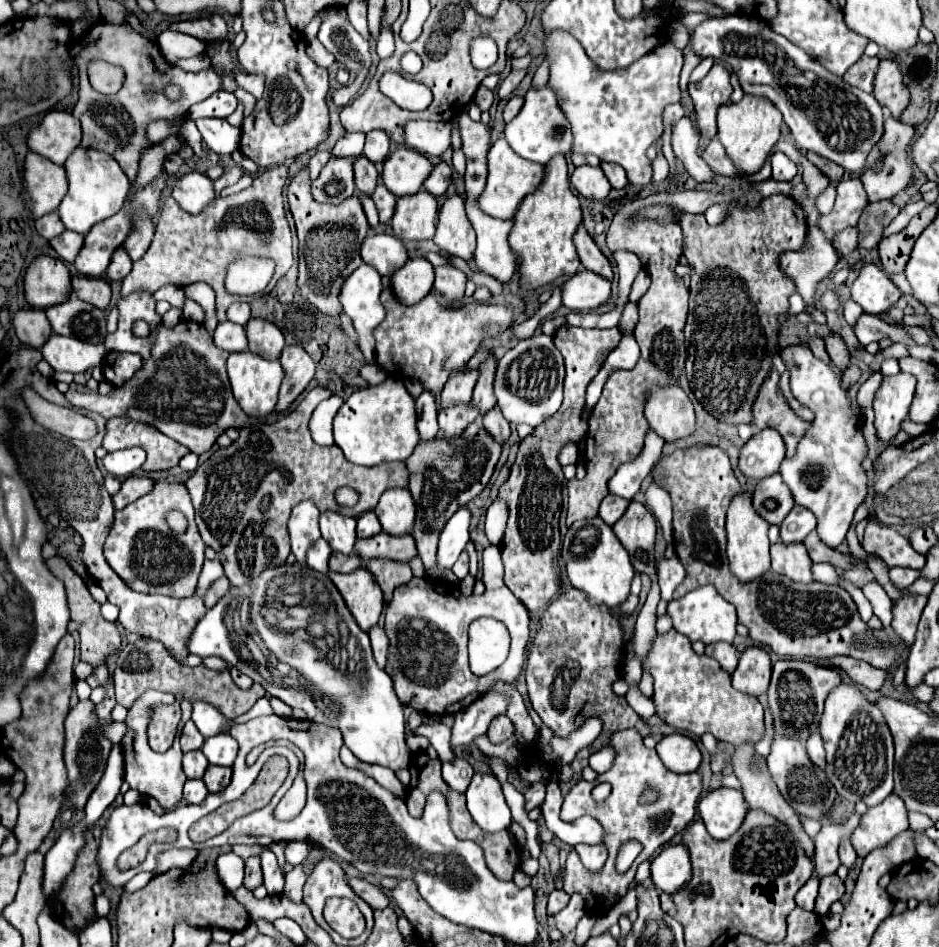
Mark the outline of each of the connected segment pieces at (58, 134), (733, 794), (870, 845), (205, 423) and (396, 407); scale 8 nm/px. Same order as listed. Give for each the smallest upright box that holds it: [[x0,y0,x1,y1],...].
[[27,110,81,166],[699,788,749,840],[851,794,909,858],[65,322,247,454],[333,378,419,466]]

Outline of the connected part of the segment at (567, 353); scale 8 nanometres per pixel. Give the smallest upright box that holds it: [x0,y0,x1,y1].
[499,324,621,612]

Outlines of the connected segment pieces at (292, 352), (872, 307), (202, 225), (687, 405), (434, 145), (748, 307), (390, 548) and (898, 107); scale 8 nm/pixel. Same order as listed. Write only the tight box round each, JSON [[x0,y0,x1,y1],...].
[[275,346,315,412],[851,264,899,314],[121,166,291,322],[645,384,695,442],[405,122,451,156],[675,194,807,424],[355,532,417,562],[873,60,909,118]]

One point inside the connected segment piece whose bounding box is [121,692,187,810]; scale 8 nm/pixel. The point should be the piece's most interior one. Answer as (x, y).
(160, 776)

